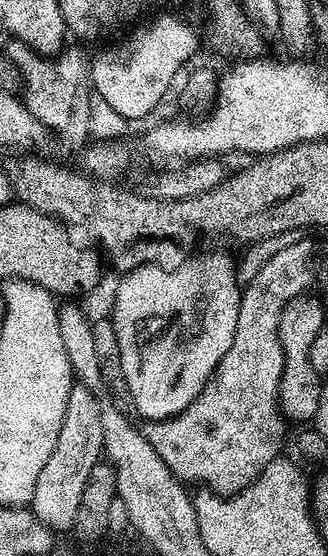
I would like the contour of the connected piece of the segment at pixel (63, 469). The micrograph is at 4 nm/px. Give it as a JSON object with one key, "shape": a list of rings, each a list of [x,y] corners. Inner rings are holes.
{"shape":[[[81,383],[75,384],[68,395],[68,407],[64,407],[56,447],[52,447],[52,455],[48,455],[48,463],[44,463],[40,479],[36,479],[36,487],[30,490],[29,508],[50,529],[69,530],[80,511],[84,483],[88,483],[88,474],[104,453],[104,431],[100,431],[101,410],[102,405],[96,394]]]}

